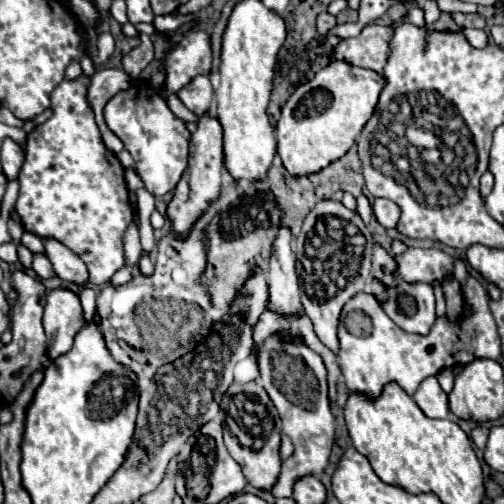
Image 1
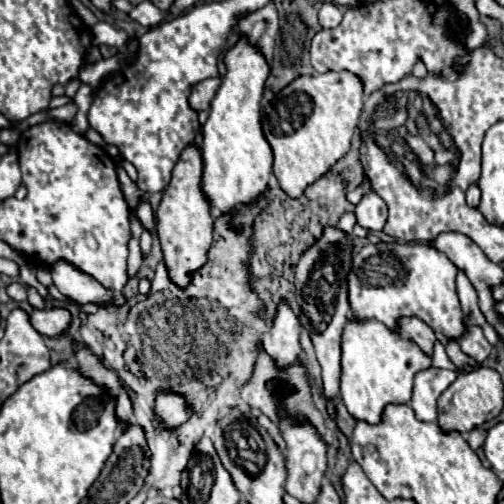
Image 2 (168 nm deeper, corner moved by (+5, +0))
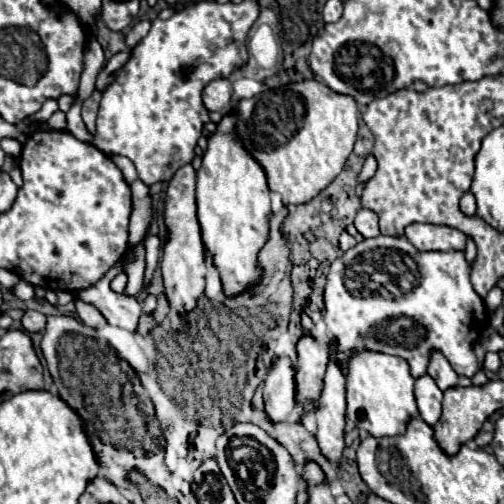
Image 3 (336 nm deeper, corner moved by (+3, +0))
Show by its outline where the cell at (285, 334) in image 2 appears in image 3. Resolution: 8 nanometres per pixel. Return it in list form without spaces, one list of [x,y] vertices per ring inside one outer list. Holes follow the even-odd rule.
[[[290,357],[272,363],[264,383],[264,407],[272,421],[286,421],[296,405],[296,367]]]

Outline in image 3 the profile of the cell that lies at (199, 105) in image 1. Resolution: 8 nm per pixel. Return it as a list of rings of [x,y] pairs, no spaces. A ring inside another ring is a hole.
[[[214,79],[202,91],[202,101],[208,111],[224,111],[232,103],[232,83],[228,79]]]

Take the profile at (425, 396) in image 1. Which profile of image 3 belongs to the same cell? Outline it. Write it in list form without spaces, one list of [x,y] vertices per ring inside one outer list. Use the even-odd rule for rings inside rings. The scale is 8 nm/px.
[[[426,373],[416,379],[414,383],[414,395],[418,405],[418,415],[428,425],[434,425],[440,419],[440,403],[442,403],[442,391],[436,387],[436,381]]]

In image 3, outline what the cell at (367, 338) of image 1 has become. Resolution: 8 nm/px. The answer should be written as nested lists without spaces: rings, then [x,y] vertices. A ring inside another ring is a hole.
[[[358,351],[348,359],[348,383],[346,383],[346,417],[374,437],[400,435],[406,429],[410,417],[418,415],[414,401],[414,377],[408,361],[374,351]]]

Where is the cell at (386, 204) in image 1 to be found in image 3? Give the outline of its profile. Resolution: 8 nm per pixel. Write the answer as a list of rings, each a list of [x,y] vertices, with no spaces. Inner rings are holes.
[[[364,207],[356,213],[354,225],[356,225],[358,233],[362,233],[364,237],[378,237],[378,235],[380,235],[380,227],[378,227],[376,213],[374,213],[374,211],[368,211],[368,209],[364,209]]]

